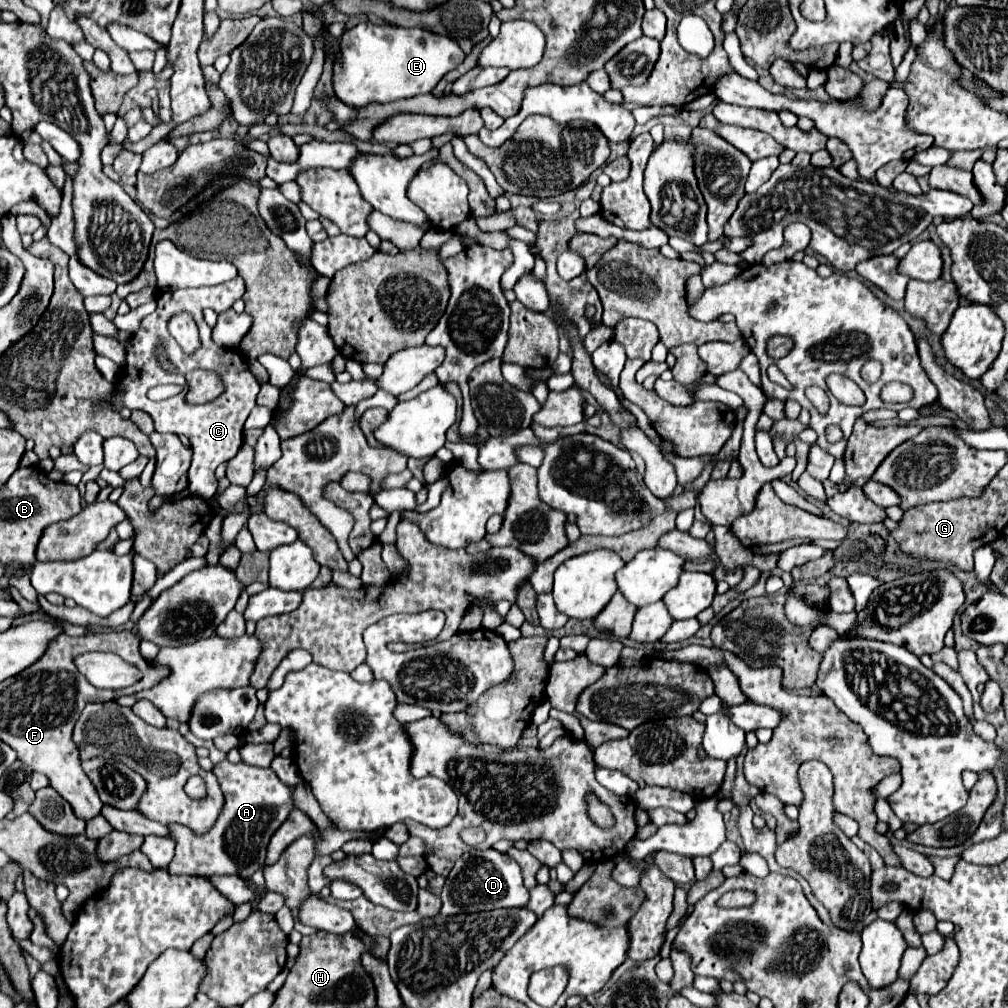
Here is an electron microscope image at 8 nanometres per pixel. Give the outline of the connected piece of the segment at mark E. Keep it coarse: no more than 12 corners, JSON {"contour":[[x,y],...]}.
{"contour":[[359,23],[333,89],[353,107],[429,93],[465,53],[431,31]]}

